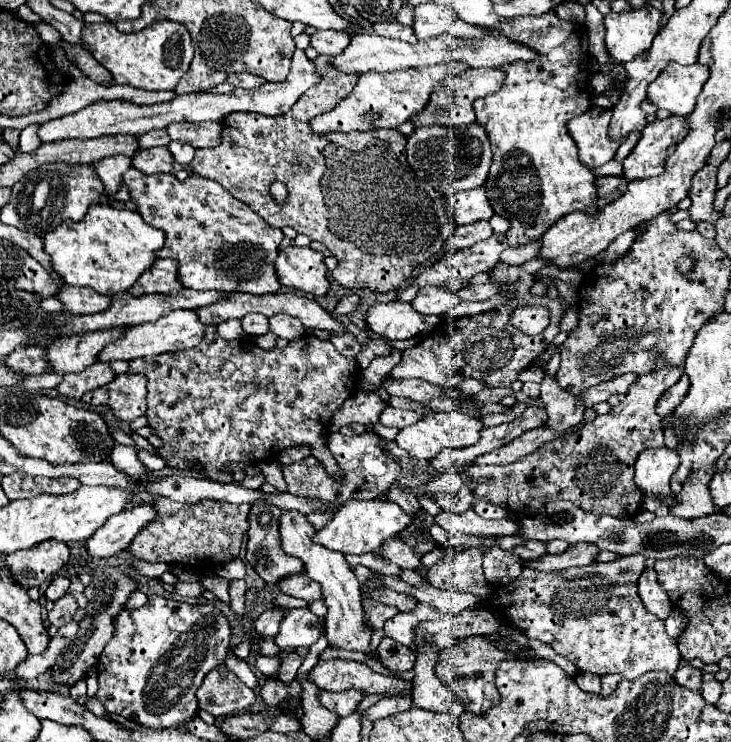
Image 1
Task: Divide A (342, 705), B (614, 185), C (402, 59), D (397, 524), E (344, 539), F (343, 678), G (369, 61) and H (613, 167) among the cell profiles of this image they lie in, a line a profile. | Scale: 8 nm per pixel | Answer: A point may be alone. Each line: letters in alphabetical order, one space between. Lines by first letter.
A
B
C G
D E
F
H

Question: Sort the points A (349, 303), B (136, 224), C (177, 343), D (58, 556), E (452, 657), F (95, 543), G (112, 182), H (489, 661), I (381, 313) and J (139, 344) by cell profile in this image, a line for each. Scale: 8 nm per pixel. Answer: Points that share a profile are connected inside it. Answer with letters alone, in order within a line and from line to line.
A
B
C J
D
E H
F
G
I

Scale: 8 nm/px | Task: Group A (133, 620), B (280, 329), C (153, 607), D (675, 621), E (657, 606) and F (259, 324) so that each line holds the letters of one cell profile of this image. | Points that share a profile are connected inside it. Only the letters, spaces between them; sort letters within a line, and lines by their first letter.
A C
B
D
E
F

